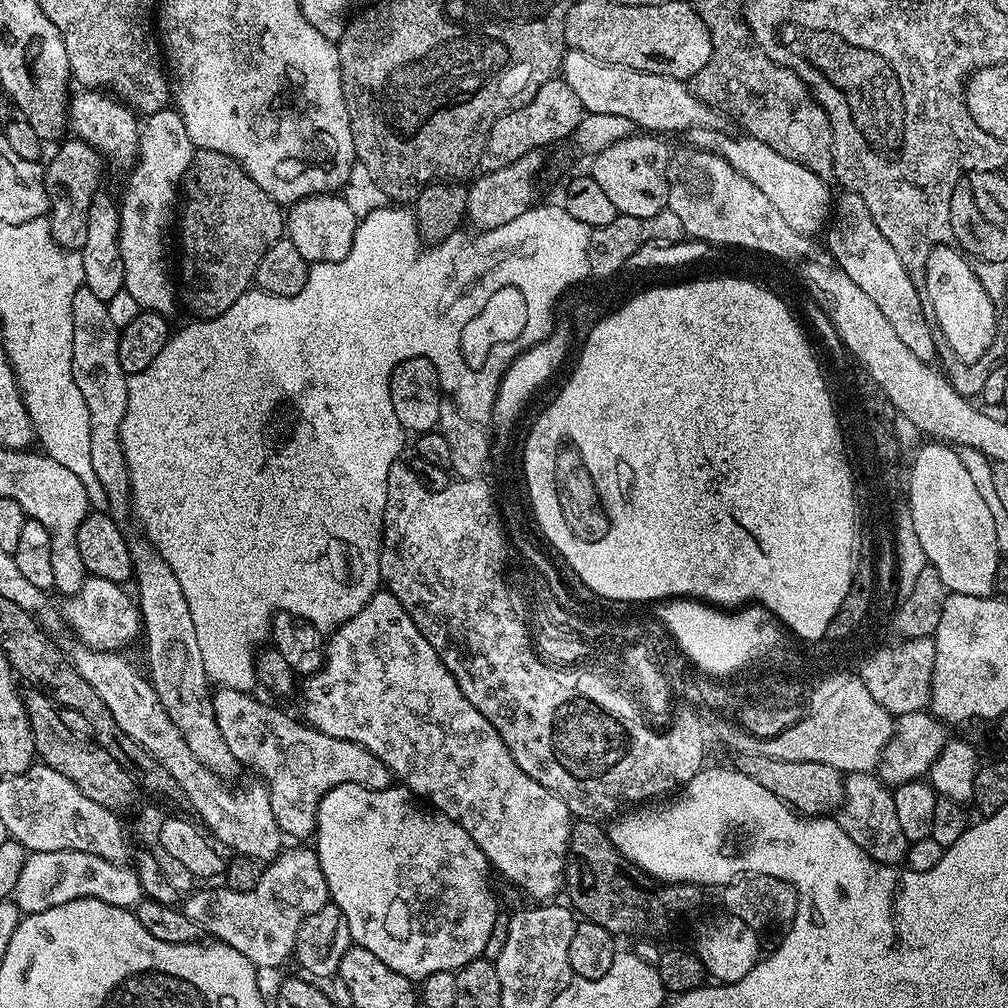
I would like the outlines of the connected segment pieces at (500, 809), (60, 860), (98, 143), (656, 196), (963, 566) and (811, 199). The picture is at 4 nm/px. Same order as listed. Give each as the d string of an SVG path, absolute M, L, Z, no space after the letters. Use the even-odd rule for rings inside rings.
M377 590L354 618L335 629L326 640L324 665L303 683L303 719L311 727L330 734L330 738L342 738L370 750L413 797L423 798L435 811L458 822L478 842L489 865L495 871L497 868L514 887L521 888L532 899L529 901L548 902L559 897L556 896L559 892L561 895L574 823L566 802L534 782L514 762L498 730L470 706L434 646L426 642L394 594Z
M54 850L29 852L11 899L21 913L27 914L50 910L54 906L62 906L62 902L78 898L98 898L102 902L110 902L110 906L132 910L143 896L138 874L131 867L106 862L106 858L98 858L98 854L93 852Z
M80 90L68 102L68 128L78 140L85 140L101 157L117 160L125 166L135 161L140 150L141 121L123 100L104 90Z
M635 134L606 146L591 157L590 174L614 202L617 213L630 218L651 218L668 207L668 161L670 148L652 134Z
M924 442L912 460L912 469L906 472L906 514L912 519L918 546L922 546L925 561L942 578L949 593L967 596L991 596L994 592L995 574L1001 558L998 530L994 530L994 514L986 504L986 495L980 492L981 481L966 470L960 452L947 442Z
M693 127L688 134L689 143L704 151L714 151L730 162L740 174L762 190L766 198L774 203L778 214L781 214L786 224L796 233L812 236L823 225L824 227L827 225L834 204L832 197L830 198L827 181L801 163L783 157L752 136L744 134L741 135L742 138L736 138L722 132L724 131L711 127Z

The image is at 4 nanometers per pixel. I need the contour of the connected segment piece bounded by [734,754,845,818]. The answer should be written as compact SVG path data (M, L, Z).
M740 754L735 757L735 767L742 774L754 778L754 782L766 786L770 794L782 798L801 816L828 816L835 813L844 803L845 773L839 772L834 766L822 766L822 762L786 762L769 756L753 756Z

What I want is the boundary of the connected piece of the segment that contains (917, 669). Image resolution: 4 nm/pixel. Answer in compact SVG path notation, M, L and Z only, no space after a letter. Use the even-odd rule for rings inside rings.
M923 636L915 643L903 647L894 647L891 651L880 652L867 666L864 676L868 688L872 689L873 698L893 718L902 714L914 714L925 711L932 698L932 675L934 674L934 639Z

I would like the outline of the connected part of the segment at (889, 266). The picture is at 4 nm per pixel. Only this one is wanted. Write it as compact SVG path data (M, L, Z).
M845 191L843 195L840 201L835 201L834 215L830 220L832 233L828 236L828 248L832 251L831 259L865 294L870 294L878 310L886 314L886 322L894 326L898 339L904 343L906 350L910 350L910 354L914 354L914 358L925 362L935 361L933 325L928 324L926 314L922 314L921 289L910 282L910 274L906 274L906 266L902 266L898 254L894 254L894 246L890 246L882 230L874 226L874 218L870 218L866 202L862 202L856 192Z

